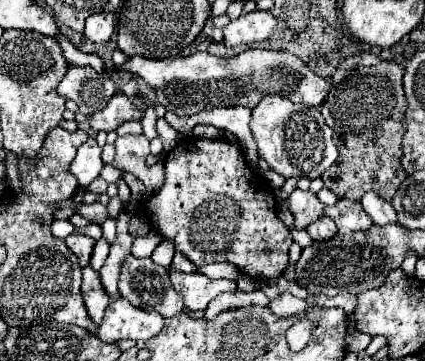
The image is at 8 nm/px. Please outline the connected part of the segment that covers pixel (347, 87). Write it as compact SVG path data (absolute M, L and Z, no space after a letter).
M380 62L378 66L358 66L346 78L334 84L322 114L326 124L334 130L338 146L338 160L324 174L324 186L340 198L360 200L366 192L374 190L384 200L392 200L400 182L406 178L402 168L402 136L406 134L406 94L400 78L404 68L396 62Z

